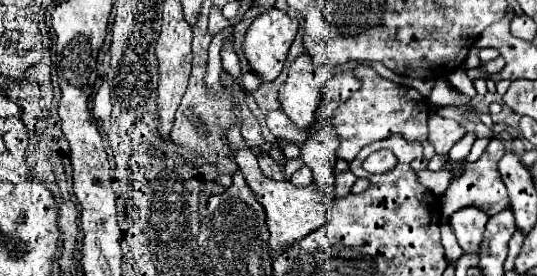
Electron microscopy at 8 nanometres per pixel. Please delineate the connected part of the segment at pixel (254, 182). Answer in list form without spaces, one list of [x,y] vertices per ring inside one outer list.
[[[232,125],[228,131],[228,141],[238,149],[236,151],[236,161],[240,165],[240,171],[244,173],[244,179],[250,187],[250,191],[256,195],[256,199],[260,201],[260,205],[264,207],[266,213],[266,225],[270,231],[270,257],[276,259],[282,251],[286,251],[288,247],[292,247],[296,241],[300,241],[302,237],[306,237],[310,231],[318,229],[320,225],[326,223],[328,219],[328,211],[332,201],[322,197],[314,185],[308,187],[296,187],[290,181],[272,181],[268,177],[262,175],[258,161],[254,159],[254,153],[246,147],[244,139],[240,137],[240,127]]]

